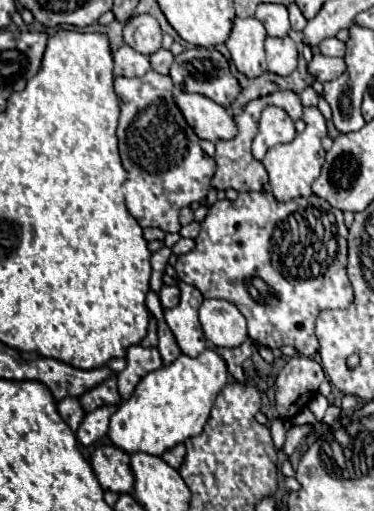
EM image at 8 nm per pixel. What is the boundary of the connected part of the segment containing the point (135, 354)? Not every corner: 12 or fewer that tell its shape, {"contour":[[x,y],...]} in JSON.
{"contour":[[156,347],[126,349],[118,391],[126,401],[138,381],[162,367]]}

